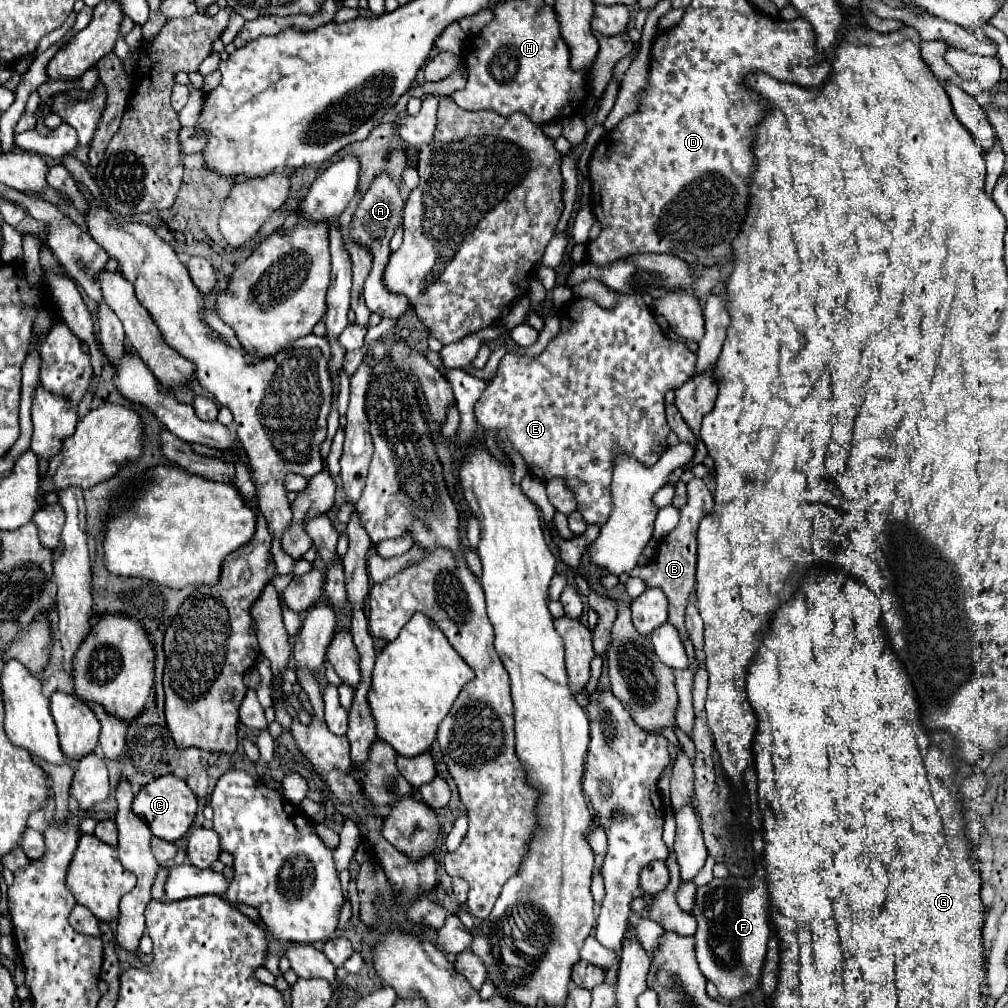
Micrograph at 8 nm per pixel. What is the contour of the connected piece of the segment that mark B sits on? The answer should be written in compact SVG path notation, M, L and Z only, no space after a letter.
M695 477L687 483L687 493L689 499L685 503L685 507L681 507L681 521L679 525L661 541L657 557L643 565L643 567L635 567L629 577L639 577L645 581L647 589L651 587L659 587L667 599L669 599L669 623L679 631L681 641L685 643L689 639L689 631L685 627L685 609L689 603L689 595L695 591L695 561L697 561L697 527L701 523L701 519L713 509L713 495L707 489L705 481Z

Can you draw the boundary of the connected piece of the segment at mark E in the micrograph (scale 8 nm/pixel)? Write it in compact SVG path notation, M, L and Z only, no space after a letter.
M619 295L617 303L613 309L603 309L597 305L595 299L591 297L575 297L571 299L561 311L559 311L559 319L561 319L561 331L553 337L553 341L547 345L547 349L537 357L537 359L527 359L527 357L519 357L519 355L505 355L497 377L493 377L487 385L487 389L483 391L483 395L479 397L477 405L475 405L475 417L477 423L483 429L495 429L501 437L509 439L513 443L513 447L523 455L523 459L529 465L529 471L541 479L541 481L551 481L555 477L563 479L567 483L569 489L573 489L575 499L577 499L577 511L583 515L585 525L603 525L611 513L611 495L609 495L609 481L611 481L611 457L615 453L627 453L631 457L635 457L637 461L641 461L643 465L651 467L657 463L657 459L663 455L663 451L667 449L667 435L671 433L667 419L665 419L665 393L671 389L681 387L685 381L689 381L695 373L695 353L691 353L685 343L673 343L669 341L661 327L657 325L653 311L645 305L641 295Z

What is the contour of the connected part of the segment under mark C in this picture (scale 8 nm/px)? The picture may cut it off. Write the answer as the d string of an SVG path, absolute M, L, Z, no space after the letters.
M165 775L165 777L157 777L155 781L147 783L139 791L139 795L133 801L133 811L137 817L141 817L147 823L147 827L151 829L151 835L165 839L165 841L177 841L187 833L187 829L191 827L195 819L197 797L187 787L185 781L177 779L175 775Z

